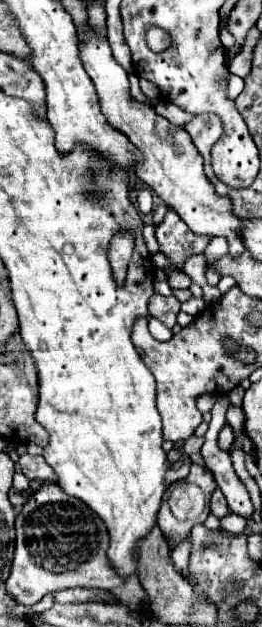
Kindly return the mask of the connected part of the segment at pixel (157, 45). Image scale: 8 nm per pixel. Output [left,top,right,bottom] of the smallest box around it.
[149,28,171,52]

